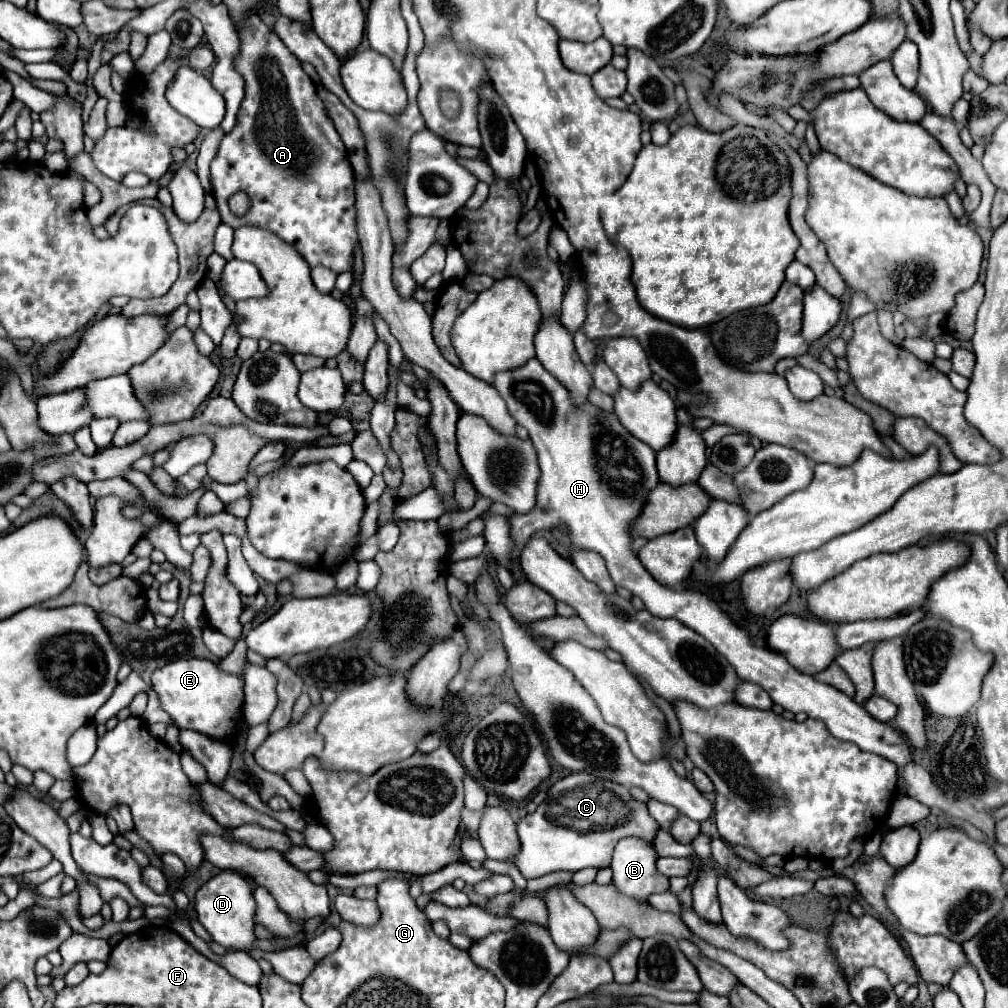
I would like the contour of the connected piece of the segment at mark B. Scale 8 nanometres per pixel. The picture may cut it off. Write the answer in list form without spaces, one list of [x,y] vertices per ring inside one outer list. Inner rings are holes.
[[[623,838],[611,860],[615,888],[631,898],[645,900],[653,892],[669,892],[669,878],[655,870],[657,852],[643,838]]]

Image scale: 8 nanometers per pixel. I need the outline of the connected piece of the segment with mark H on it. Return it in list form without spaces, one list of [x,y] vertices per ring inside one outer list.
[[[531,358],[521,368],[499,372],[493,386],[505,400],[515,422],[527,428],[541,468],[537,506],[529,514],[507,518],[513,538],[511,558],[519,558],[521,548],[535,532],[565,526],[569,542],[575,550],[591,550],[603,556],[611,580],[617,586],[627,588],[633,596],[641,598],[653,616],[677,618],[681,624],[701,634],[721,656],[729,660],[741,680],[749,680],[765,688],[775,704],[795,714],[805,712],[809,718],[825,722],[827,730],[835,738],[845,742],[849,740],[863,752],[879,754],[897,766],[905,766],[905,762],[913,760],[907,744],[895,728],[869,718],[867,710],[853,698],[841,694],[841,690],[817,682],[813,676],[801,674],[783,658],[783,654],[765,646],[757,648],[751,642],[749,632],[739,628],[705,592],[691,588],[667,588],[643,568],[637,554],[631,550],[631,530],[647,502],[649,490],[659,484],[655,452],[645,442],[629,434],[629,430],[621,426],[615,412],[607,412],[597,406],[593,410],[589,400],[583,406],[575,406],[569,390],[555,380],[555,376],[547,372],[537,358]]]

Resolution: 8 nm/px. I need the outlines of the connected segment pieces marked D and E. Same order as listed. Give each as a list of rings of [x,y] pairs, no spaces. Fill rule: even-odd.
[[[221,870],[217,876],[213,876],[209,882],[205,882],[197,890],[195,910],[197,910],[197,918],[203,924],[203,928],[223,948],[235,950],[235,952],[257,950],[257,938],[255,938],[257,904],[253,898],[253,884],[247,876],[233,872],[233,870]]]
[[[185,658],[175,660],[159,668],[153,676],[153,690],[159,694],[163,710],[173,718],[173,722],[183,730],[195,730],[217,742],[235,742],[241,722],[243,722],[243,676],[229,674],[221,670],[211,660]]]

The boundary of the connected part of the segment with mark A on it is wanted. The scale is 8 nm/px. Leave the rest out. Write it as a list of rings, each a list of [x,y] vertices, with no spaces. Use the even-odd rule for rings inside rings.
[[[251,16],[245,30],[241,28],[239,30],[239,38],[241,38],[241,54],[237,56],[235,60],[235,68],[239,70],[239,74],[245,78],[245,100],[241,104],[241,110],[237,114],[237,124],[235,128],[223,136],[221,140],[221,146],[219,146],[219,154],[217,158],[211,162],[211,182],[213,182],[213,196],[217,200],[217,208],[219,208],[219,214],[221,214],[221,220],[233,228],[239,228],[239,226],[247,226],[247,224],[253,224],[253,226],[261,226],[273,234],[277,234],[281,240],[285,240],[287,244],[291,244],[303,258],[305,262],[313,268],[313,266],[325,266],[329,270],[333,270],[335,274],[341,274],[341,272],[351,272],[353,270],[353,250],[357,246],[357,220],[355,220],[355,174],[353,174],[353,166],[345,154],[345,146],[337,134],[337,130],[333,128],[333,122],[331,118],[327,116],[327,110],[325,110],[325,104],[321,102],[319,94],[317,94],[317,88],[313,84],[313,80],[305,74],[305,70],[301,68],[301,62],[297,56],[293,56],[289,52],[289,48],[279,40],[279,36],[275,36],[267,24],[259,18],[259,16]],[[235,192],[245,192],[251,200],[251,206],[249,206],[249,212],[245,214],[245,218],[237,218],[229,206],[227,206],[227,200],[229,196],[233,196]]]

